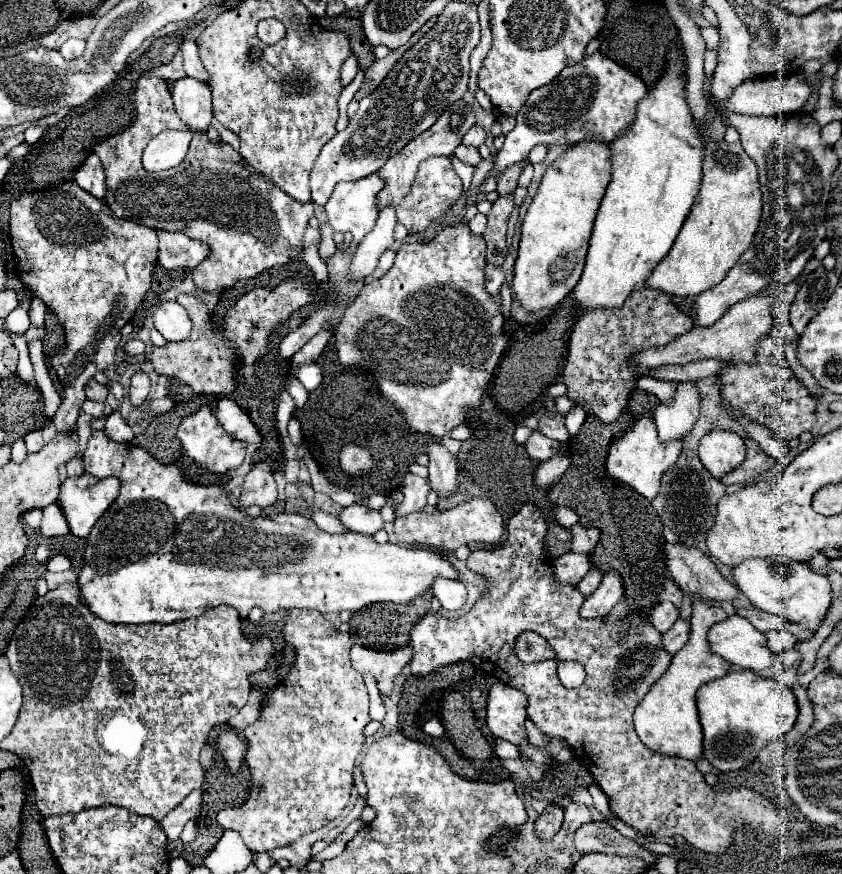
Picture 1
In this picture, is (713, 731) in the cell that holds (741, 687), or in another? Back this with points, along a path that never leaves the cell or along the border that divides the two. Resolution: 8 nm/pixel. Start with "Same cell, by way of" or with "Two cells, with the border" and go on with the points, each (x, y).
Same cell, by way of (713, 726)

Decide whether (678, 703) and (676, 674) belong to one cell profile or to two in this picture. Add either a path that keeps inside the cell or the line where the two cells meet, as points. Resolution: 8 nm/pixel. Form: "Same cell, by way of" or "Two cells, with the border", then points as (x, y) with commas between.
Same cell, by way of (683, 691)

